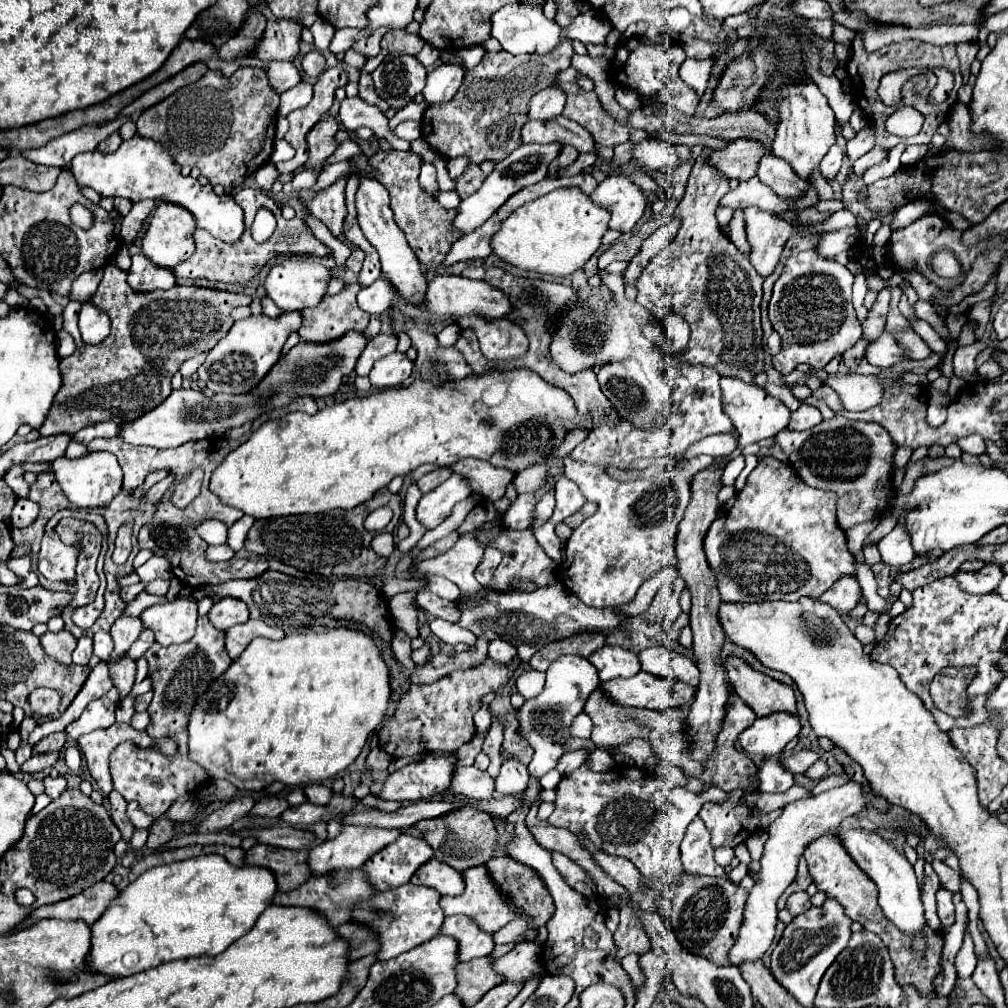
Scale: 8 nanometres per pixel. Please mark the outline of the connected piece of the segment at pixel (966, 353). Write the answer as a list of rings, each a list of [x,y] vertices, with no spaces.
[[[979,340],[972,345],[960,346],[953,355],[954,374],[965,381],[975,377],[977,375],[976,356],[985,348],[986,345]]]

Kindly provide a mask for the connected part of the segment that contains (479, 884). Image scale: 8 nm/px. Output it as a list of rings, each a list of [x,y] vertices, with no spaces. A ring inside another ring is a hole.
[[[484,865],[474,867],[474,869],[466,869],[464,871],[464,883],[466,883],[466,889],[464,889],[462,895],[458,895],[458,897],[442,897],[440,899],[440,905],[442,905],[446,915],[458,915],[458,913],[470,915],[488,933],[496,933],[508,921],[514,921],[516,917],[520,917],[518,915],[520,911],[514,907],[514,903],[510,903],[510,897],[496,885],[496,881],[492,879],[490,871]]]

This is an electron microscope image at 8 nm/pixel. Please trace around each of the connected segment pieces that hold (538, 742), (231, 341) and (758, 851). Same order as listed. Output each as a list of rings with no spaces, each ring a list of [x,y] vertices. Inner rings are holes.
[[[560,655],[546,669],[544,691],[520,707],[522,735],[534,747],[534,757],[528,765],[530,775],[534,779],[540,779],[544,773],[554,769],[554,765],[558,763],[558,759],[562,755],[562,743],[568,737],[568,727],[570,727],[572,719],[582,711],[588,693],[592,693],[598,685],[600,685],[598,671],[594,669],[594,665],[590,665],[590,661],[586,657]]]
[[[302,311],[282,313],[276,319],[266,315],[250,315],[246,319],[234,321],[230,331],[210,349],[206,361],[198,369],[198,379],[206,383],[212,393],[246,393],[252,385],[270,371],[270,367],[278,361],[284,343],[288,341],[292,331],[298,331],[302,325]]]
[[[764,830],[756,831],[756,833],[752,834],[747,841],[745,841],[745,845],[753,861],[758,861],[762,856],[764,844],[768,839],[768,835],[766,834],[768,833]]]

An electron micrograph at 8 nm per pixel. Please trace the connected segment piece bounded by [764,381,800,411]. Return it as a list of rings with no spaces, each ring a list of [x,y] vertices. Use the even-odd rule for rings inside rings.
[[[766,383],[766,387],[764,387],[772,397],[776,397],[776,399],[780,399],[790,411],[796,411],[798,409],[798,405],[800,405],[800,401],[792,395],[792,391],[790,391],[790,387],[786,387],[786,385],[774,385],[774,383]]]

